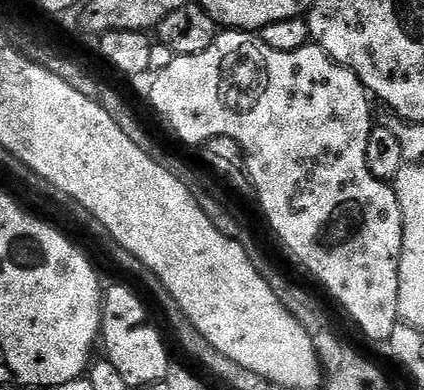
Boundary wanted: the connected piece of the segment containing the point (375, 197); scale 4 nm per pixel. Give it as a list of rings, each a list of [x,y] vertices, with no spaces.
[[[223,30],[215,37],[201,54],[189,54],[188,56],[176,56],[165,70],[154,73],[155,81],[151,84],[151,104],[155,112],[175,131],[179,140],[187,144],[201,146],[209,138],[224,136],[233,138],[237,146],[241,146],[243,159],[247,169],[247,178],[250,187],[255,188],[255,196],[263,207],[263,216],[267,224],[279,235],[279,240],[323,283],[323,288],[347,311],[347,316],[368,336],[371,340],[385,342],[389,338],[395,325],[400,323],[399,315],[399,255],[403,249],[403,215],[399,199],[394,187],[386,180],[373,178],[365,166],[365,142],[369,142],[369,134],[373,127],[371,121],[371,104],[367,87],[345,66],[341,66],[331,56],[327,55],[324,48],[318,44],[309,42],[301,50],[292,52],[278,52],[269,50],[258,35],[247,30]]]

